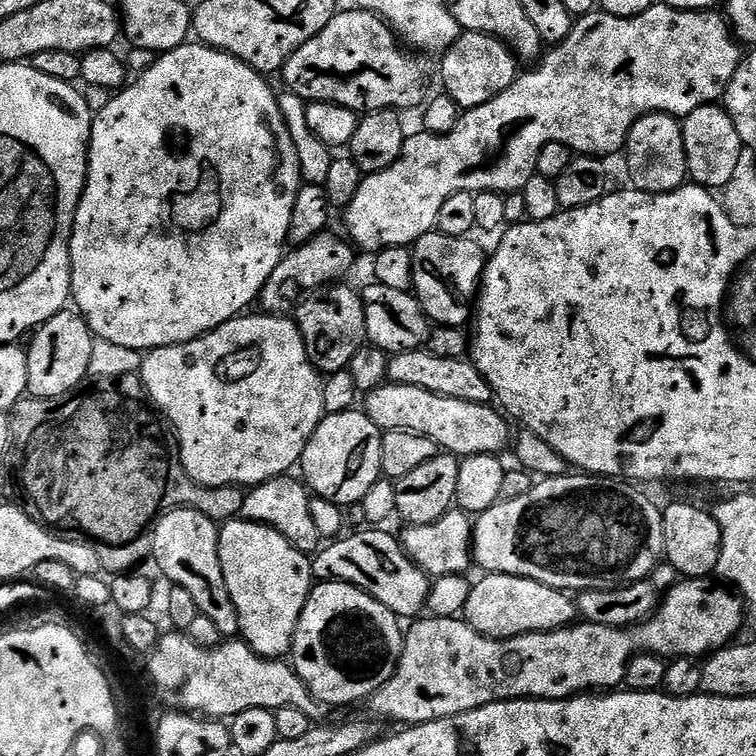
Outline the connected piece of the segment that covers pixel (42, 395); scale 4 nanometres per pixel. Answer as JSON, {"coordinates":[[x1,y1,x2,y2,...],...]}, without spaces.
{"coordinates":[[65,310,54,314,54,318,50,318,31,333,31,340,32,345,27,345,26,348,29,397,45,400,66,396,89,379,90,353,94,350,94,337,79,311]]}

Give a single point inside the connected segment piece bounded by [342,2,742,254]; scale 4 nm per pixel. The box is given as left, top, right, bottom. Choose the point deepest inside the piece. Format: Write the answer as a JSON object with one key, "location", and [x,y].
{"location":[610,71]}

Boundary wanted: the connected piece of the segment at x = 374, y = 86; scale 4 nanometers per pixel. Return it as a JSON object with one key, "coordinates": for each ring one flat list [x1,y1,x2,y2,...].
{"coordinates":[[337,11,336,17,306,46,302,46,285,62,282,69,283,87,298,94,305,102,337,104,354,110,357,114,383,112,385,110,416,110,425,103,424,91,428,88,428,76,420,65,419,55,408,57,405,45,401,43,388,23,374,12]]}

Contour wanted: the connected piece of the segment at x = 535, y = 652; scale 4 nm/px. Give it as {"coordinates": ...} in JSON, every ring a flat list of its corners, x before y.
{"coordinates":[[708,578,698,580,681,579,659,601,655,612,646,620,629,628,611,628,601,624,576,622,571,626,557,628,551,632,528,632,525,636,511,636,508,640,495,640,474,630,463,618,437,616,420,618,412,629,407,629,404,649,394,674,370,697,372,708,388,720,397,720,397,725,411,726,457,716,466,710,481,708,499,700,566,700,577,694,588,694,593,690,612,690,623,685,624,671,633,656,651,654,661,658,690,656,704,658,729,645,737,639,736,631,745,627,746,611,741,597,735,591,727,592]]}

